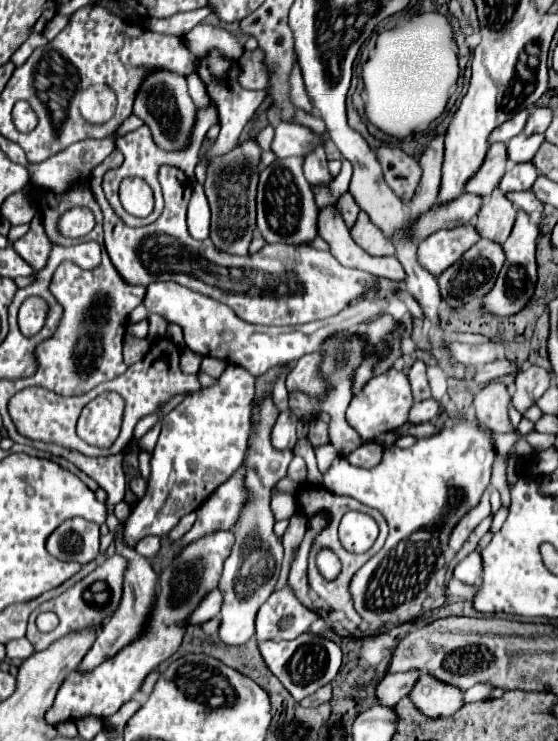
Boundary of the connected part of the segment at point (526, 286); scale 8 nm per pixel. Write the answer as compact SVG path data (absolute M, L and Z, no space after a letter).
M518 210L514 228L508 236L508 240L502 244L504 252L506 252L506 262L500 270L500 276L496 280L494 290L488 292L488 298L484 298L482 306L496 316L512 316L516 312L520 312L528 300L534 294L536 288L536 238L538 238L538 226L530 222L530 216L524 210Z

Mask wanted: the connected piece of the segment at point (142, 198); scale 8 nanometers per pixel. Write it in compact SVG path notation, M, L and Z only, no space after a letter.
M124 178L120 184L120 204L132 216L148 216L154 208L150 186L142 178Z

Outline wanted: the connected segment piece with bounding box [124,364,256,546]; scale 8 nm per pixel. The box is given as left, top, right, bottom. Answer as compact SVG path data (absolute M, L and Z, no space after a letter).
M226 364L222 376L216 380L214 386L210 388L200 388L184 398L176 410L168 412L162 418L162 432L156 442L156 448L152 452L152 472L148 480L148 490L142 496L142 500L136 504L132 510L130 518L126 520L126 530L128 534L128 544L136 546L136 542L144 536L162 536L168 534L182 516L194 512L198 506L202 506L218 486L222 486L242 464L244 452L246 452L246 440L248 440L248 430L250 430L250 410L252 410L252 400L254 400L254 384L256 378L244 370L242 366L236 364Z

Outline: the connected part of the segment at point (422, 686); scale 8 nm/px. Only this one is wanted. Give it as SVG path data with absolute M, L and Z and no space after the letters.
M420 674L408 698L428 718L452 716L462 708L462 692L452 690L452 686L444 686L444 682L428 678L428 674Z

